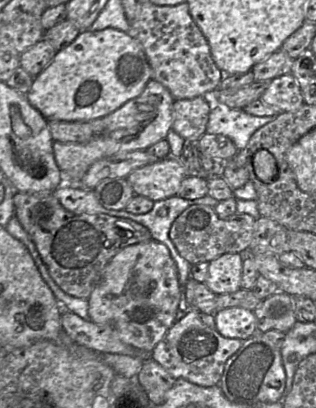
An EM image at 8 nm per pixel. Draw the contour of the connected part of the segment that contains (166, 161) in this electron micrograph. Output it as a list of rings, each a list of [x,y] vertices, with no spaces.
[[[168,156],[136,168],[126,179],[135,194],[159,201],[178,195],[181,184],[186,177],[185,168],[180,161]]]

